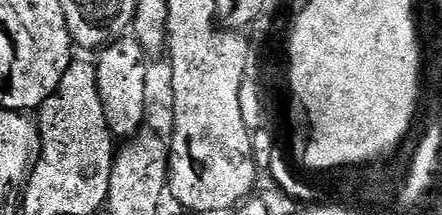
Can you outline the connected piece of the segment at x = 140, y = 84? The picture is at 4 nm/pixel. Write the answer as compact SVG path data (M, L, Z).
M136 36L117 38L111 45L100 50L95 64L97 68L98 93L105 107L106 121L114 138L128 139L142 128L145 121L145 96L149 93L149 69L145 66L145 48Z

